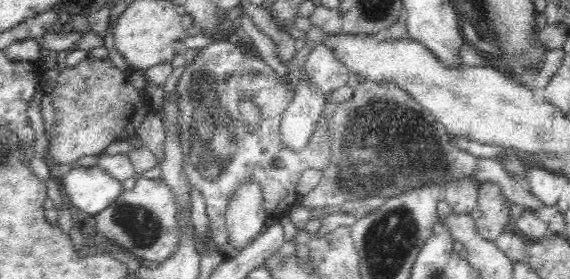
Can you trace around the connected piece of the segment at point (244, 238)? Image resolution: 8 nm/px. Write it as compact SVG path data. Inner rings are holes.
M257 182L241 184L229 200L225 214L229 244L239 252L249 248L259 238L267 218L261 186Z

